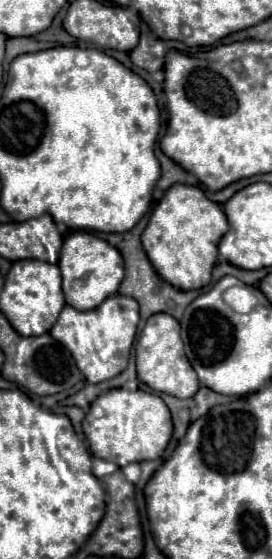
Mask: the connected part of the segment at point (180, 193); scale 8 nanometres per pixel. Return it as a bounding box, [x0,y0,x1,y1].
[141,186,227,290]

